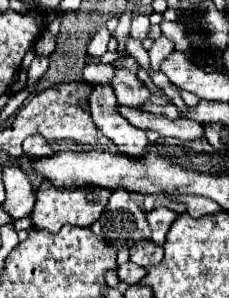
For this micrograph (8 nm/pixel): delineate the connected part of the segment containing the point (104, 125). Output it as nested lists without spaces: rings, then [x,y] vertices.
[[[93,85],[89,107],[93,123],[107,139],[111,139],[119,147],[121,155],[145,157],[149,147],[147,135],[141,129],[129,125],[129,121],[125,121],[123,117],[119,117],[117,99],[109,85]]]

